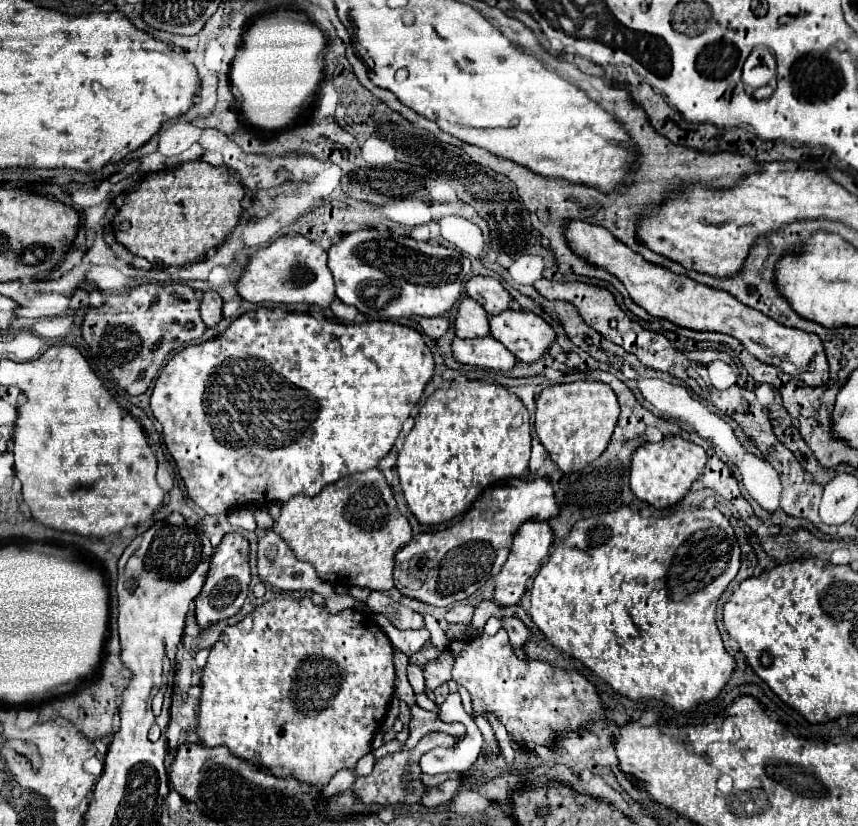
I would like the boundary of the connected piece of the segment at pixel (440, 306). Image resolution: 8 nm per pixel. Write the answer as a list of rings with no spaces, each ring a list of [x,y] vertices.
[[[379,229],[355,231],[345,235],[339,243],[329,249],[329,269],[335,277],[337,297],[345,305],[357,307],[363,315],[371,319],[399,319],[399,317],[439,317],[445,315],[459,299],[463,289],[463,279],[469,279],[471,261],[457,249],[447,249],[443,245],[429,245],[415,241],[411,237],[397,237],[393,233],[383,233]]]

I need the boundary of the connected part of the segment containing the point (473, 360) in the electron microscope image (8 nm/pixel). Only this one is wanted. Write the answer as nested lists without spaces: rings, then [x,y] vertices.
[[[455,337],[453,355],[459,363],[497,371],[509,371],[519,363],[517,357],[513,357],[513,353],[509,353],[509,349],[505,349],[493,337],[475,337],[475,339]]]

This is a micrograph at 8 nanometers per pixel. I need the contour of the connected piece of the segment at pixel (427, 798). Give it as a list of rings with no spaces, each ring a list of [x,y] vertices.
[[[449,779],[437,787],[429,787],[427,793],[423,795],[423,805],[425,807],[439,807],[451,803],[451,799],[457,795],[457,791],[463,787],[461,779]]]

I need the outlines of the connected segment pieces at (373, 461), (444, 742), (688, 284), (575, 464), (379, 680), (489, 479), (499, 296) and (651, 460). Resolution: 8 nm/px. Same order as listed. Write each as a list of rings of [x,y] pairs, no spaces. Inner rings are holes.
[[[259,307],[255,311],[243,313],[239,319],[235,319],[225,333],[219,337],[189,345],[183,351],[179,351],[163,369],[161,375],[155,381],[153,393],[151,393],[151,411],[155,419],[163,425],[163,439],[169,447],[171,457],[177,463],[177,471],[185,483],[185,489],[189,497],[207,513],[227,513],[237,507],[263,507],[265,503],[285,503],[295,495],[317,495],[325,485],[337,483],[343,477],[349,477],[359,471],[367,471],[377,467],[377,463],[391,451],[395,445],[395,439],[401,433],[401,427],[407,417],[411,417],[411,411],[415,409],[417,401],[423,395],[425,385],[433,377],[435,361],[429,351],[429,347],[423,341],[423,335],[415,331],[413,327],[391,323],[391,321],[367,321],[367,323],[333,323],[327,319],[317,319],[307,313],[289,313],[281,307],[267,309]]]
[[[429,733],[429,735],[421,737],[421,741],[417,743],[415,749],[403,749],[399,753],[393,753],[393,755],[387,755],[383,759],[377,759],[373,771],[369,775],[365,775],[365,777],[359,777],[353,783],[353,795],[365,805],[395,805],[395,803],[413,805],[421,803],[421,797],[427,789],[425,783],[421,781],[421,769],[419,769],[421,755],[425,755],[427,751],[431,751],[435,747],[455,747],[455,745],[457,745],[457,737],[451,737],[447,733]],[[406,769],[411,769],[411,781],[415,787],[411,793],[403,791],[402,779]]]
[[[571,221],[571,225],[565,229],[565,235],[567,235],[567,243],[577,255],[585,257],[589,263],[603,267],[611,275],[615,275],[625,285],[631,299],[639,307],[643,307],[649,315],[667,319],[679,327],[687,327],[695,331],[727,333],[739,339],[743,347],[759,361],[775,365],[783,369],[787,375],[799,377],[809,387],[819,387],[829,383],[829,363],[823,351],[823,343],[817,335],[785,327],[775,319],[763,315],[761,311],[739,303],[737,299],[733,299],[733,295],[725,291],[695,283],[685,275],[677,275],[665,267],[653,265],[645,261],[639,253],[633,253],[627,245],[617,241],[609,231],[601,227],[583,221]]]
[[[575,381],[551,385],[537,397],[535,427],[541,445],[547,449],[553,463],[565,471],[575,473],[593,463],[607,447],[619,417],[619,401],[613,389],[601,381]]]
[[[309,597],[305,599],[271,599],[263,603],[261,607],[253,609],[249,615],[245,615],[243,621],[225,627],[225,631],[219,635],[219,641],[211,647],[207,665],[203,667],[201,677],[201,697],[199,697],[199,713],[197,713],[197,727],[195,733],[205,747],[227,747],[231,755],[253,763],[259,769],[271,771],[275,777],[281,779],[295,779],[307,785],[317,787],[319,791],[329,783],[329,779],[341,771],[341,769],[353,769],[355,763],[371,751],[371,739],[373,733],[383,719],[387,705],[393,697],[393,679],[395,679],[395,663],[393,663],[393,645],[383,633],[383,629],[373,621],[373,617],[345,609],[337,615],[327,615],[321,605],[313,605]]]
[[[465,381],[455,387],[437,389],[419,409],[415,425],[407,435],[397,457],[397,473],[401,489],[417,521],[421,525],[445,523],[469,511],[477,495],[485,491],[489,485],[511,477],[523,477],[531,455],[529,427],[531,421],[525,405],[507,387]]]
[[[471,277],[465,285],[467,295],[475,299],[489,315],[497,315],[509,309],[511,295],[503,289],[503,285],[493,277]]]
[[[665,437],[661,443],[645,443],[633,455],[631,463],[631,491],[641,499],[651,503],[657,509],[671,507],[679,503],[689,491],[691,485],[701,477],[707,465],[707,453],[703,447],[677,437]]]

